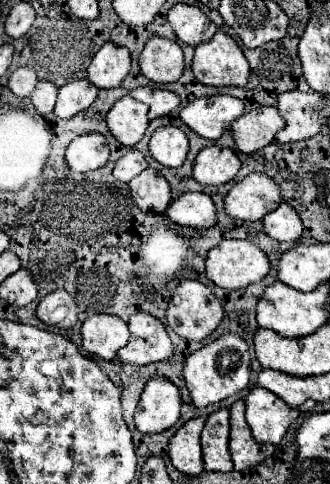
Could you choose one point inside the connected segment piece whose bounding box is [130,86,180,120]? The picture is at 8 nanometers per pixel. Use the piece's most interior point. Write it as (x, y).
(161, 102)

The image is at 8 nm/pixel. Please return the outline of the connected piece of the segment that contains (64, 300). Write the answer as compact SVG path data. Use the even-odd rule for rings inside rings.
M54 290L52 294L40 300L36 308L36 316L46 324L54 324L60 328L72 328L76 324L78 308L68 292Z

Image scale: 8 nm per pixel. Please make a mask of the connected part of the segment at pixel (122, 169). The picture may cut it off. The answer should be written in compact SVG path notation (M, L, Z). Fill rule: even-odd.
M128 150L114 166L114 176L120 180L120 182L130 182L134 176L138 176L144 168L148 168L146 160L144 160L144 154L138 152L138 150Z

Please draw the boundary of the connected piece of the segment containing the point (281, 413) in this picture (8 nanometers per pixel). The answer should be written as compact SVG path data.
M254 386L244 398L246 422L254 438L262 444L278 444L290 424L302 414L302 408L292 408L266 388Z

